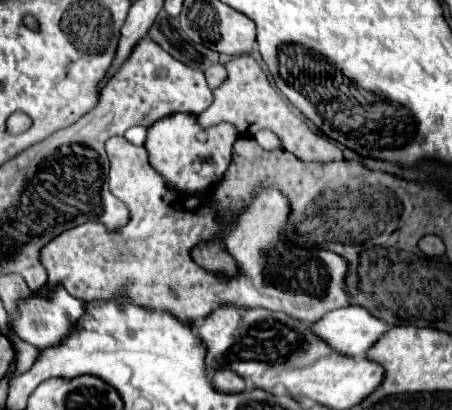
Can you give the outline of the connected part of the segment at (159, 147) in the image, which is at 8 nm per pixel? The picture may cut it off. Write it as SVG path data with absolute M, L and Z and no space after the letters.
M172 113L148 129L144 147L150 153L150 163L160 171L172 189L178 189L188 195L204 193L210 185L216 185L232 161L232 145L238 139L236 127L220 123L212 129L202 129L198 115L190 113Z

